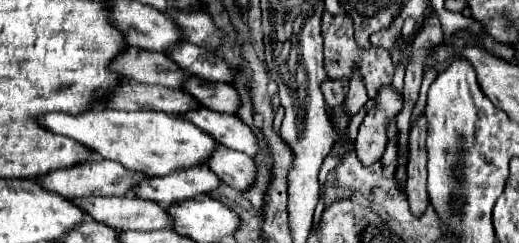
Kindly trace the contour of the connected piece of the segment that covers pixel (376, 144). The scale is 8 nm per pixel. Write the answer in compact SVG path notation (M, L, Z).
M391 84L381 86L375 98L375 106L367 112L363 124L359 126L359 134L355 140L359 160L369 164L381 160L387 148L387 124L401 112L401 108L403 94L397 92Z

